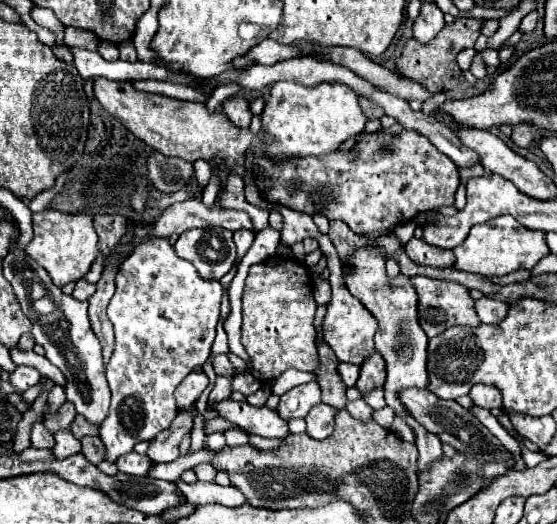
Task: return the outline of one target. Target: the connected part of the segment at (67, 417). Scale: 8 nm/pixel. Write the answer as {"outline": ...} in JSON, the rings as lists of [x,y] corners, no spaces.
{"outline":[[[66,402],[56,416],[48,416],[44,426],[48,428],[50,434],[56,434],[58,430],[70,430],[70,424],[74,422],[76,418],[76,410],[74,410],[74,404],[72,402]]]}

